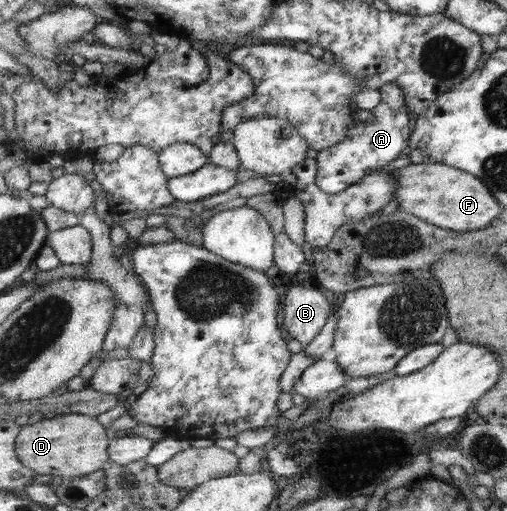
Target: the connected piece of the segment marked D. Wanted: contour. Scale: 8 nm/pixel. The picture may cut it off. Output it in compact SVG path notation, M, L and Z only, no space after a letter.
M74 413L55 415L22 427L17 438L17 454L20 462L37 474L73 479L105 468L111 460L111 439L110 430L102 426L97 417Z

